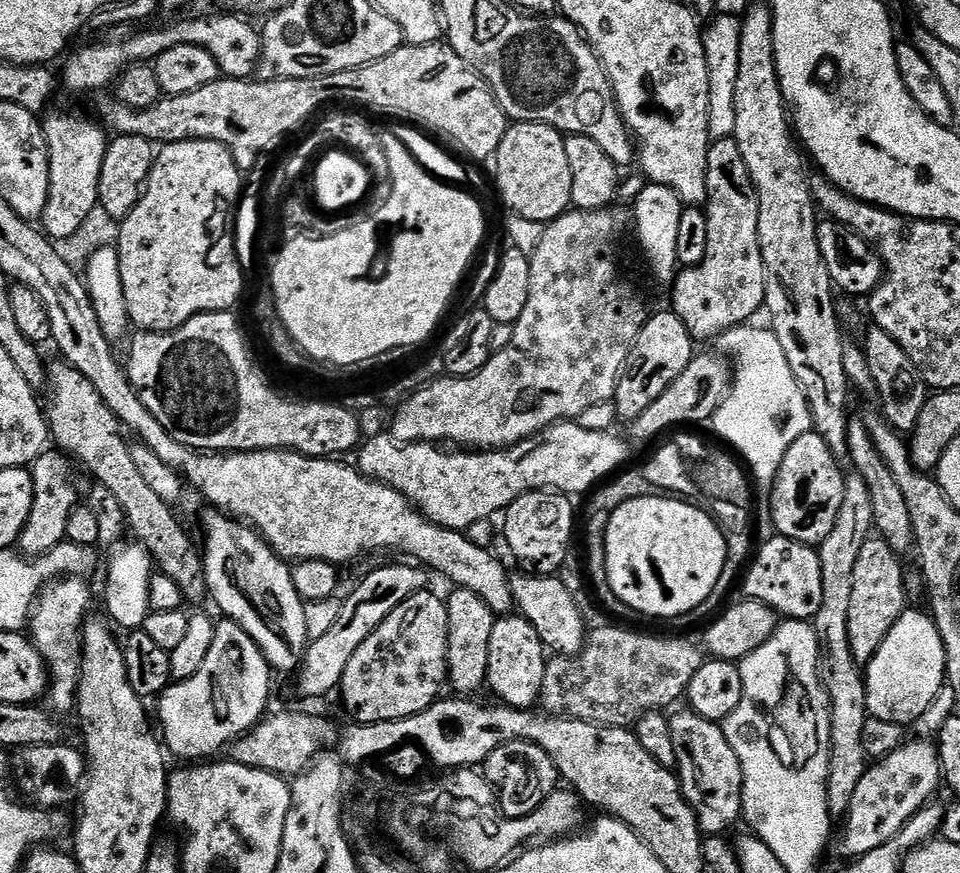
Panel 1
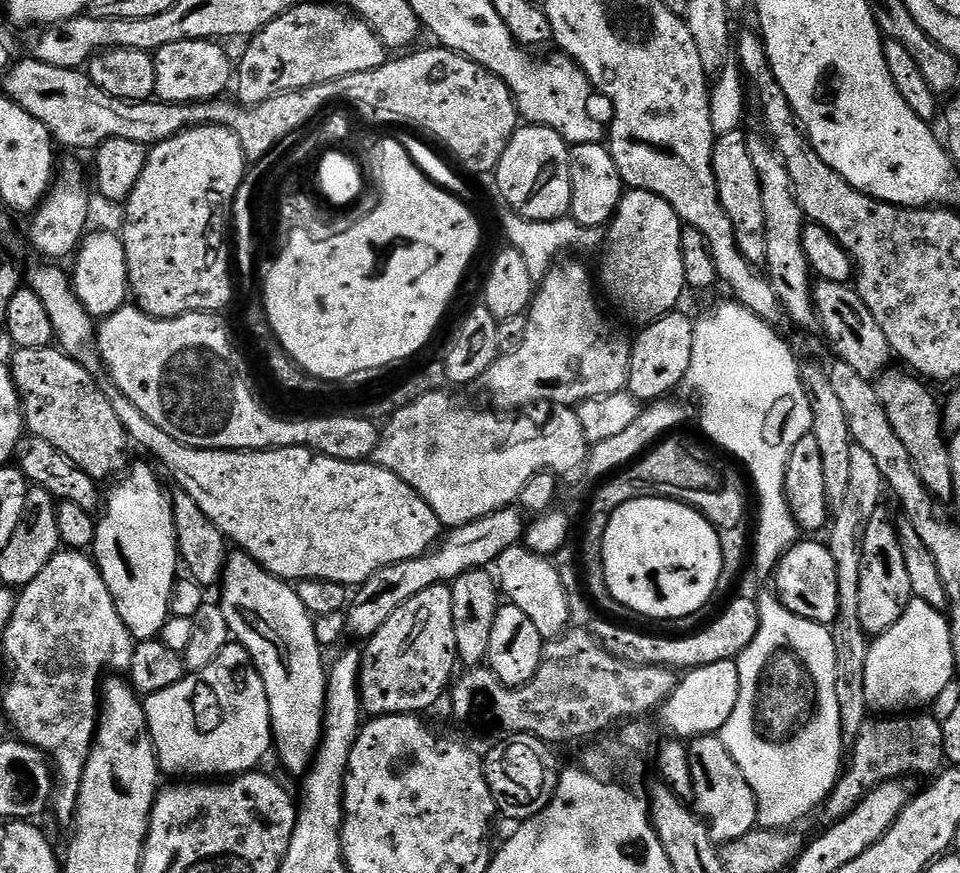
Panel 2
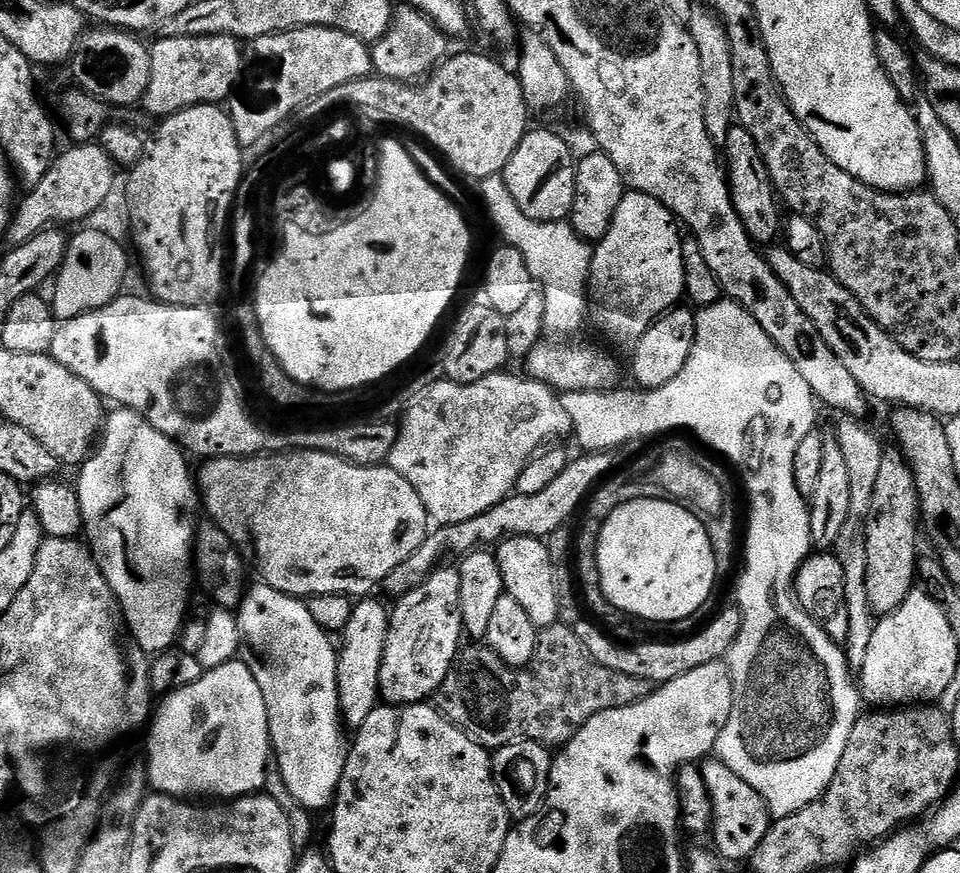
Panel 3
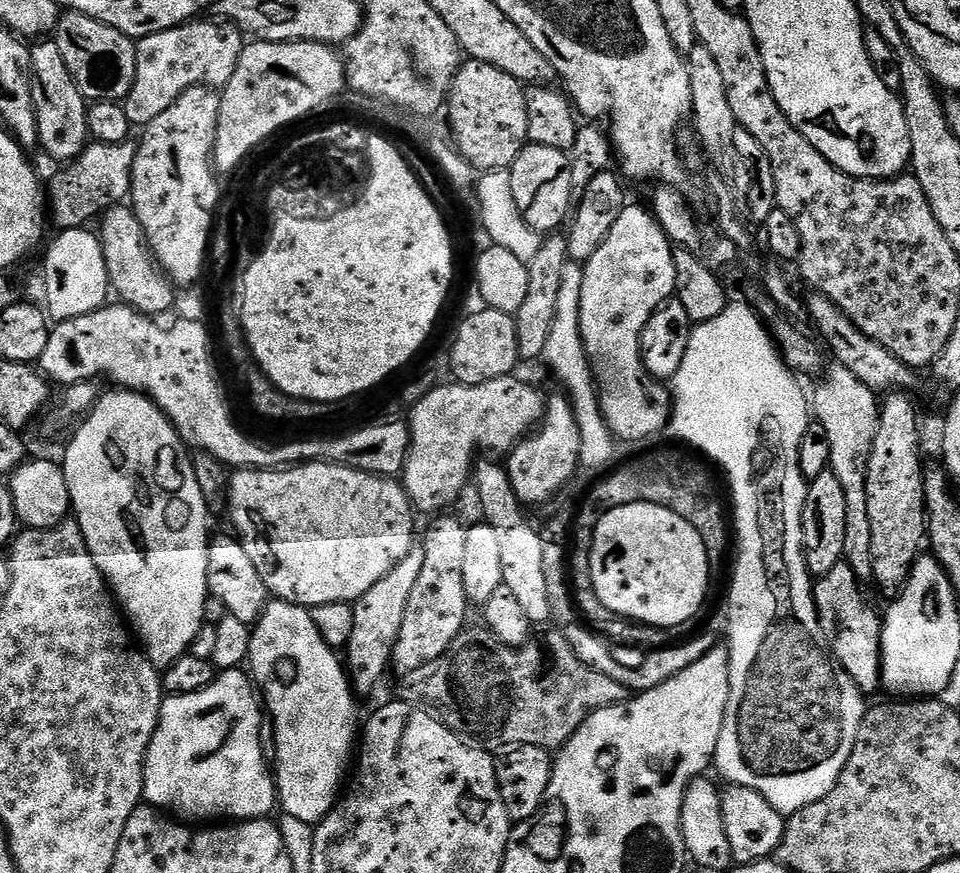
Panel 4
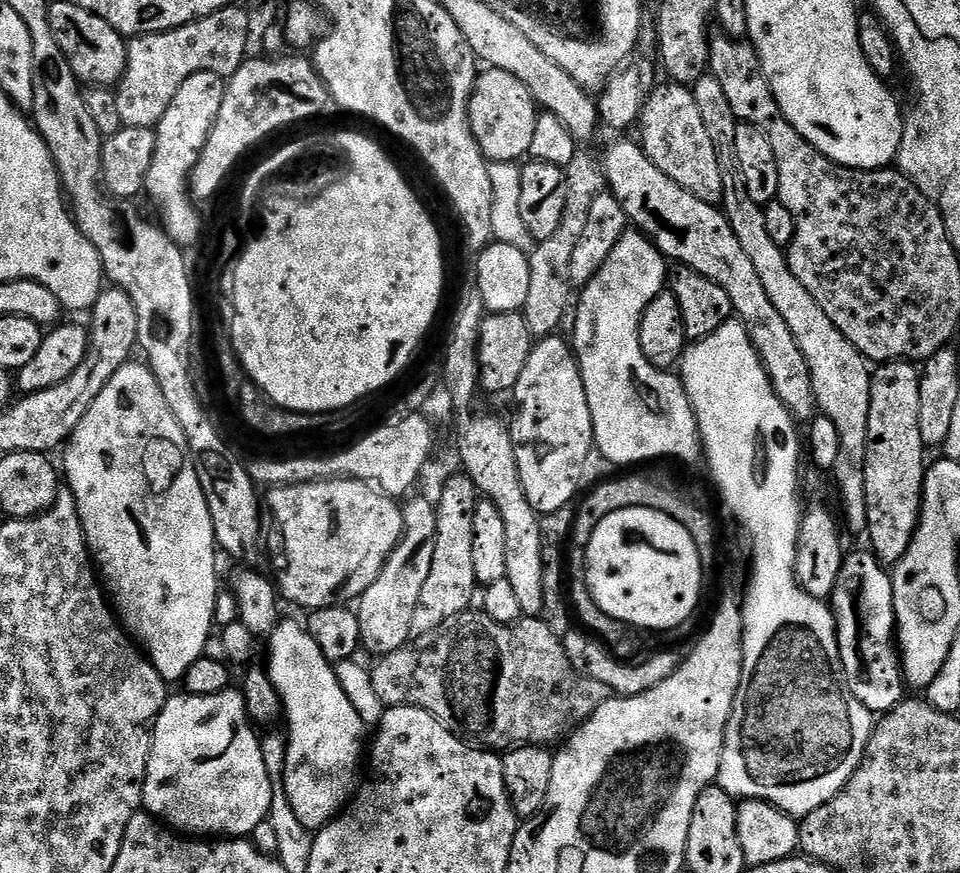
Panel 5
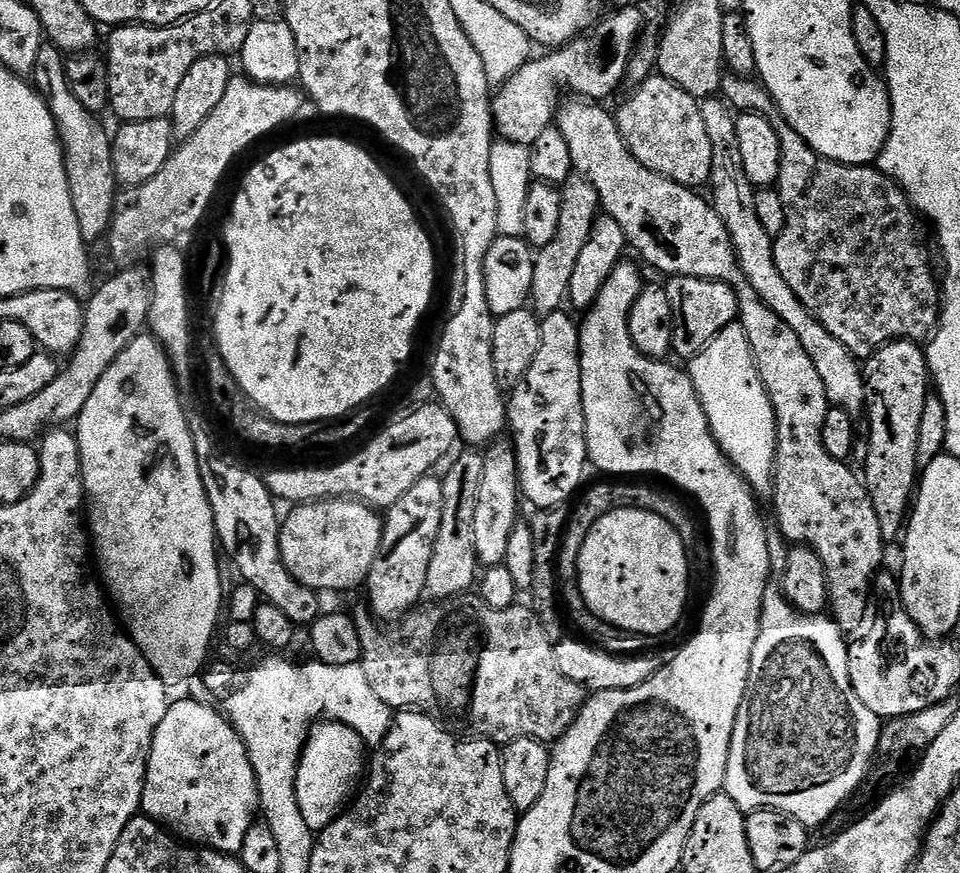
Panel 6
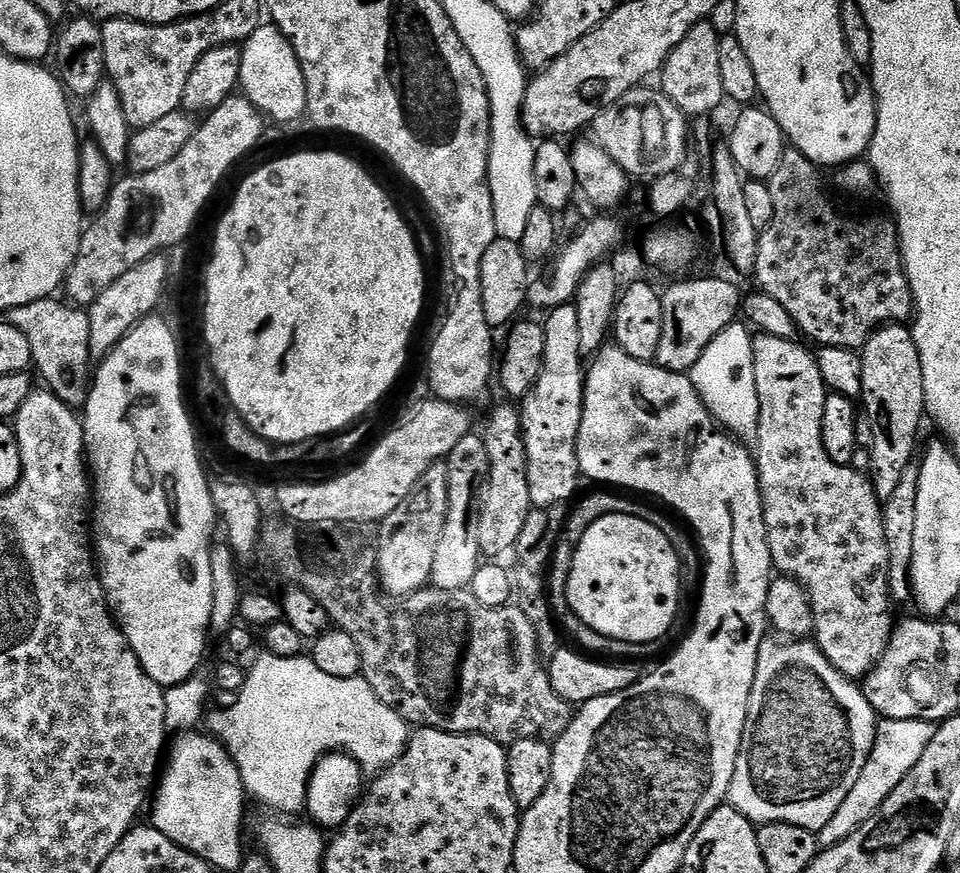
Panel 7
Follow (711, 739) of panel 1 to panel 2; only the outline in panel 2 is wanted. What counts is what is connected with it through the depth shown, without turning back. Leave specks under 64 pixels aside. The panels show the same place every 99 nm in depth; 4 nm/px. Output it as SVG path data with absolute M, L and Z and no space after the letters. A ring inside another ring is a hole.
M719 735L695 737L688 744L690 770L694 773L694 808L707 823L709 836L717 846L733 843L757 827L760 815L754 790L746 782L746 774L738 770L738 762L726 750Z

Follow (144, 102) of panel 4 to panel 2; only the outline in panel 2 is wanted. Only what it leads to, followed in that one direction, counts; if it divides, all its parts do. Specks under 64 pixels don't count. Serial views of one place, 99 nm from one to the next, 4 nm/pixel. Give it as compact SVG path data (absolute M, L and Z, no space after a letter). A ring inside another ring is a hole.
M187 40L158 49L154 53L155 99L167 104L201 104L203 100L223 97L234 80L234 60L224 53L224 46L214 40Z

